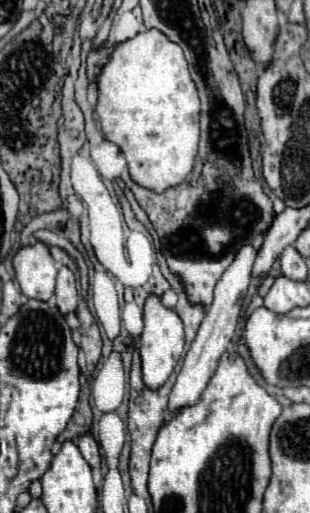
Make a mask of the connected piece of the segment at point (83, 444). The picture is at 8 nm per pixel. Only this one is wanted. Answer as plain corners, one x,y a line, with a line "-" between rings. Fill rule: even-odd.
90,432
78,436
78,448
80,448
82,456
86,458
86,462
88,462
92,468
94,468
94,466
100,466
100,448
98,448
98,442
94,440
94,436
92,436

